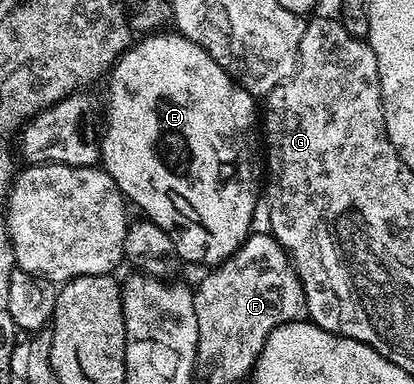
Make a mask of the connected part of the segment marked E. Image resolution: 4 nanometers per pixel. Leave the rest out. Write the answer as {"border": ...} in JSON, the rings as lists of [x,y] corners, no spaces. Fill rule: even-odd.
{"border":[[[166,33],[139,38],[108,72],[106,132],[100,135],[100,163],[123,196],[134,202],[149,222],[160,225],[172,237],[183,264],[203,263],[203,268],[209,269],[234,254],[251,234],[252,213],[260,202],[260,183],[254,180],[254,147],[250,144],[256,99],[212,61],[203,47],[177,33],[162,34]]]}

